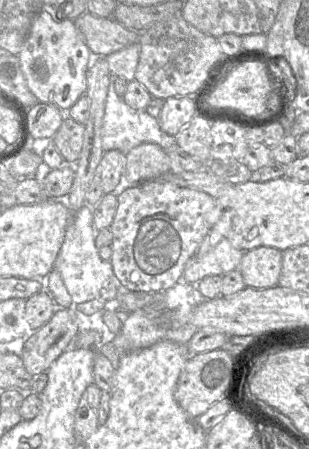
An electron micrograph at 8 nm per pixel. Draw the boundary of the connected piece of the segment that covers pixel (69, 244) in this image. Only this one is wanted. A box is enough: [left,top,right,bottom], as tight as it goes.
[54,205,120,305]

